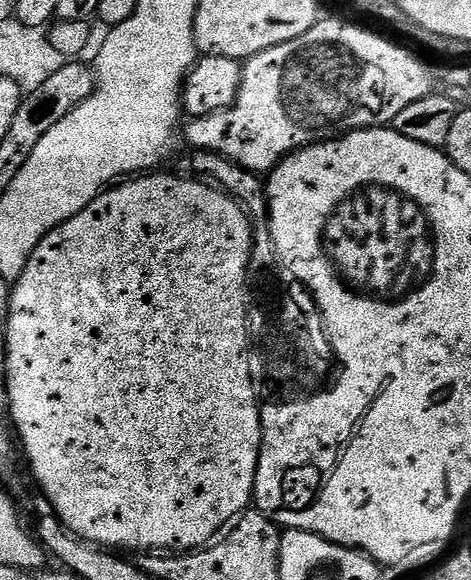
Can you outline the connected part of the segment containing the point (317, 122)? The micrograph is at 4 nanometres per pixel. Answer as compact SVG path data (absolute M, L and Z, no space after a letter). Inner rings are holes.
M322 17L303 36L259 52L241 67L241 87L237 99L226 108L202 118L186 121L183 138L194 151L209 150L222 154L258 176L268 175L287 155L317 142L327 142L351 130L371 130L388 127L415 100L434 93L429 70L413 54L401 46L337 18Z

